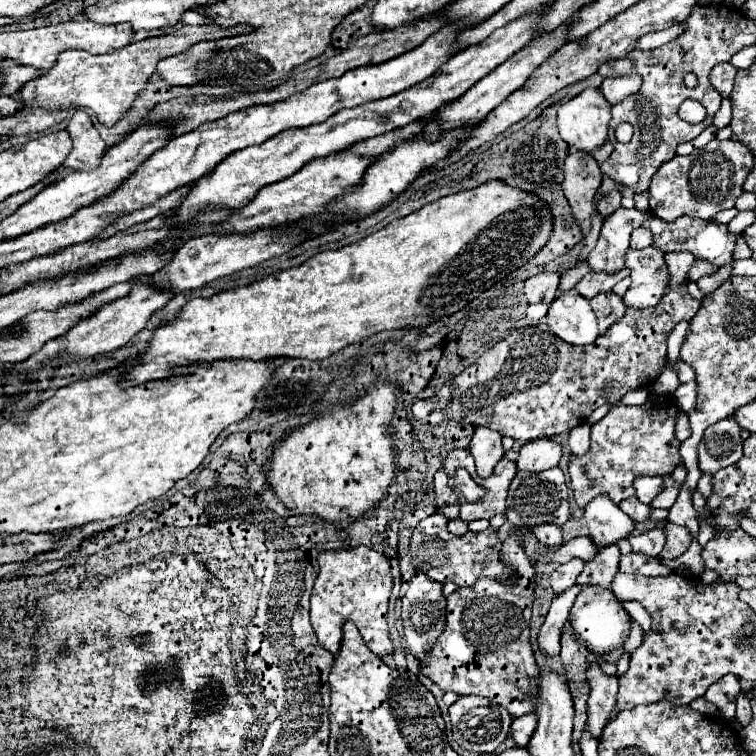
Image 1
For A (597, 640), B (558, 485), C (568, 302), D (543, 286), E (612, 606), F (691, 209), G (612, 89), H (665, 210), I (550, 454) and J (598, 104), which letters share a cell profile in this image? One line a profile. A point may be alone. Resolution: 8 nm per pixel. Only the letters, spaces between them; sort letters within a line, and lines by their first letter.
A E
B
C
D
F H
G
I
J

